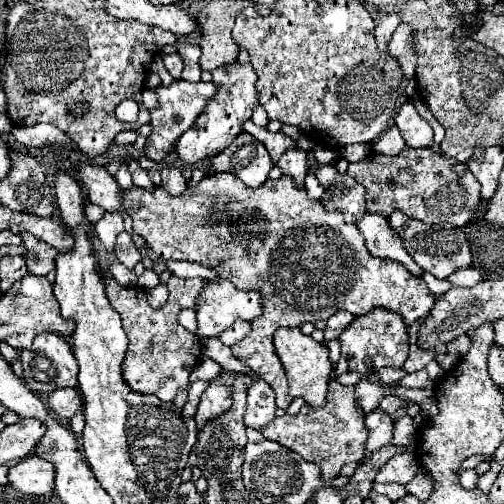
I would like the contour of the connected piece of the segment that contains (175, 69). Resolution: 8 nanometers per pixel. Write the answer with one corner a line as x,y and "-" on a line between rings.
179,53
165,55
165,57
163,57
163,63
165,63
165,67
167,67
167,71
171,73
173,79
179,79
179,77
181,77
181,71
183,71
185,65
183,65
183,59
181,59

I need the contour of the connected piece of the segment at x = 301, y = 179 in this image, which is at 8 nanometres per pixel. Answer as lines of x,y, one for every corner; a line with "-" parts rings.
301,149
285,151
283,157
277,161
277,165
283,169
285,175
291,175
299,187
303,187
307,177
307,153

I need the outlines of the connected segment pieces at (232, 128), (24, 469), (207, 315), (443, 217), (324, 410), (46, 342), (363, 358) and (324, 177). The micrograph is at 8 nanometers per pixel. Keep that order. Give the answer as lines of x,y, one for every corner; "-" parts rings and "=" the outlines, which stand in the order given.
231,63
231,65
219,67
211,73
212,81
218,88
217,95
211,99
211,103
207,103
205,111
197,117
195,125
189,127
177,141
179,159
187,165
195,165
197,161
203,161
205,157
213,157
219,151
223,151
227,147
227,143
231,143
235,139
235,135
241,133
241,125
247,119
251,119
251,113
253,113
255,105
259,103
255,89
257,76
251,65
=
37,455
11,467
7,477
9,485
25,495
47,495
55,489
55,467
=
207,281
197,303
199,335
215,337
229,329
237,319
253,321
261,315
257,291
241,291
231,281
=
405,147
395,157
369,153
363,161
349,163
347,173
365,187
369,213
381,213
389,217
391,211
399,209
407,217
419,219
429,225
445,221
457,227
465,227
481,205
479,181
469,171
469,167
465,163
459,163
457,159
445,157
441,151
435,151
433,147
=
333,379
329,381
325,407
313,409
309,405
303,405
297,415
277,417
275,421
271,421
271,425
263,427
261,433
267,439
281,443
283,447
299,453
305,461
315,463
321,471
321,479
335,479
345,463
349,461
359,463
365,457
367,427
363,421
365,421
365,413
355,399
355,387
353,385
343,387
=
43,333
37,335
31,349
23,349
21,351
21,361
23,361
23,379
25,379
25,387
29,391
37,391
37,393
51,393
51,386
54,387
77,387
77,359
71,351
71,345
67,343
65,337
55,335
55,333
=
375,307
369,313
355,317
351,325
341,333
341,359
335,367
335,373
347,373
347,371
373,371
381,367
395,367
401,369
407,353
409,353
409,337
407,337
407,325
399,313
=
319,165
317,173
315,173
315,177
319,179
319,183
321,183
325,189
329,189
331,185
335,185
337,175
339,175
339,169
337,169
335,165

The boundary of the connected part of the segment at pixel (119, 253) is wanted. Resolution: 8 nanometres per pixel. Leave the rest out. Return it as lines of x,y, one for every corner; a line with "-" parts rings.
125,231
117,237
115,257
117,257
123,265
127,265
127,269
133,269
133,267
141,261
141,255
139,255
139,251
137,251
137,249
135,249
135,245
133,245
131,235
129,235
129,233
125,233

